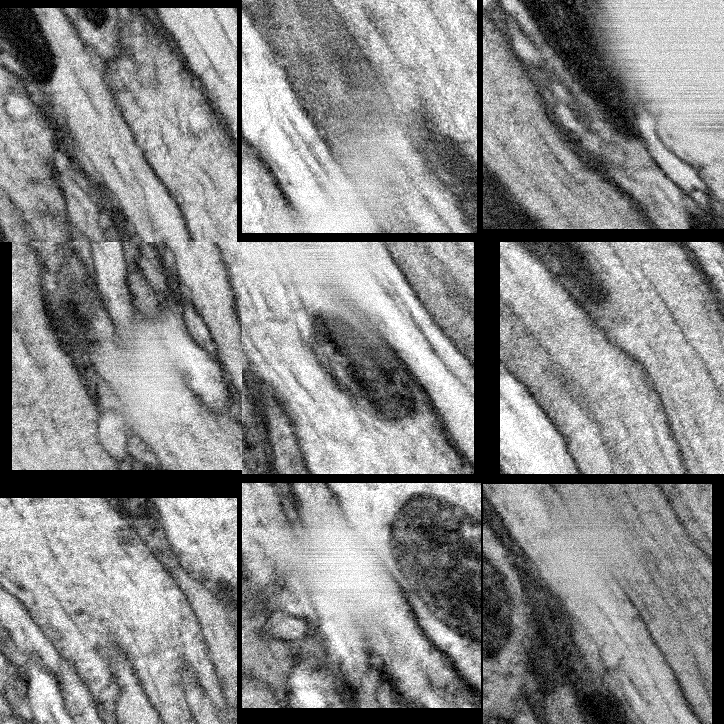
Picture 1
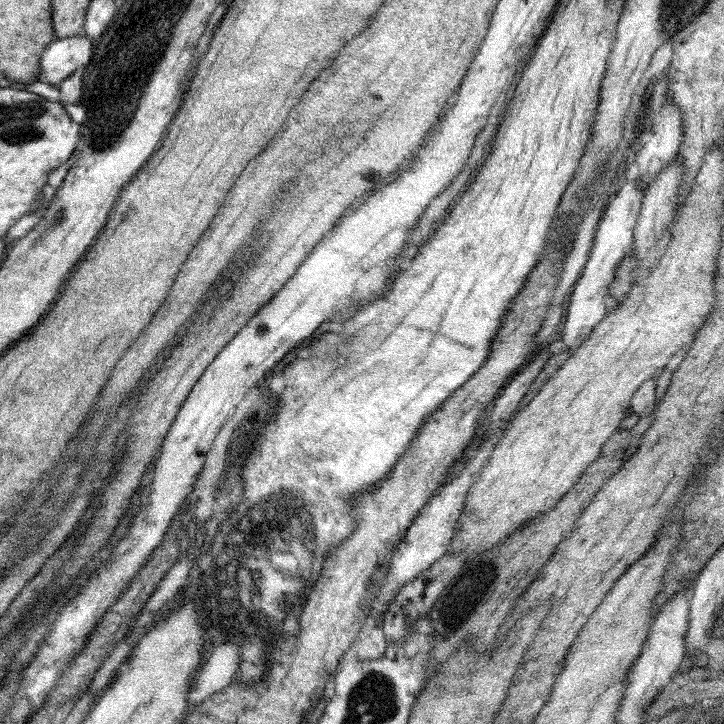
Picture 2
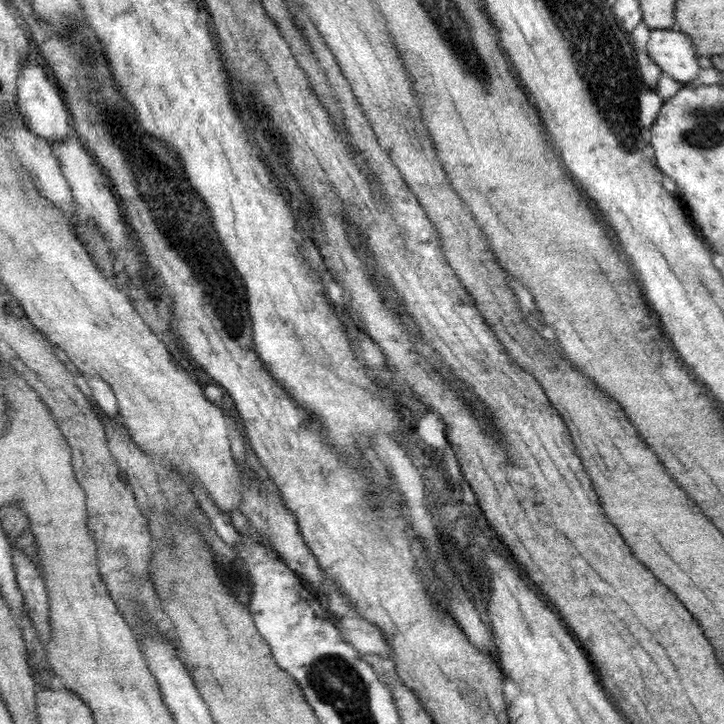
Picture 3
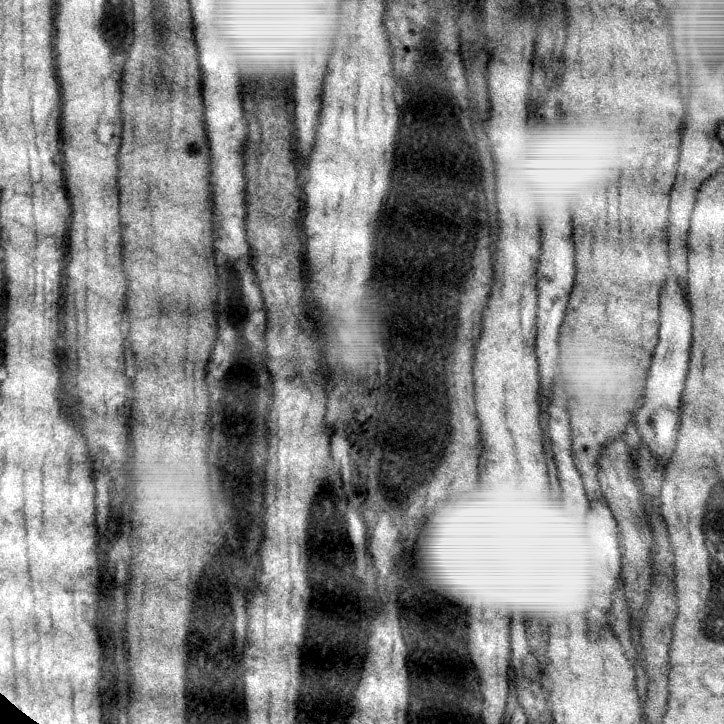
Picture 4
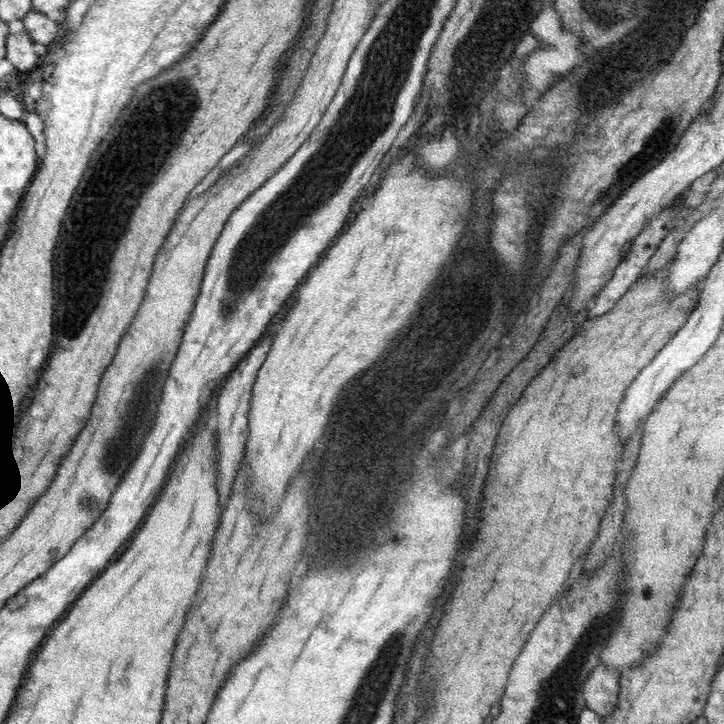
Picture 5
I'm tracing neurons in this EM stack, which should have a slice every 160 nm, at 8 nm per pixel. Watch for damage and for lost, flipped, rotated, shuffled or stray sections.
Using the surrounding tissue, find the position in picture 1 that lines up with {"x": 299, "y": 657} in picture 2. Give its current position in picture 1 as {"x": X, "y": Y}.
{"x": 426, "y": 639}

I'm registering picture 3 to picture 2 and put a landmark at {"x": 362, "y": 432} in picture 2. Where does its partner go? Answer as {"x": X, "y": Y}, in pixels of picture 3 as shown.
{"x": 344, "y": 441}

